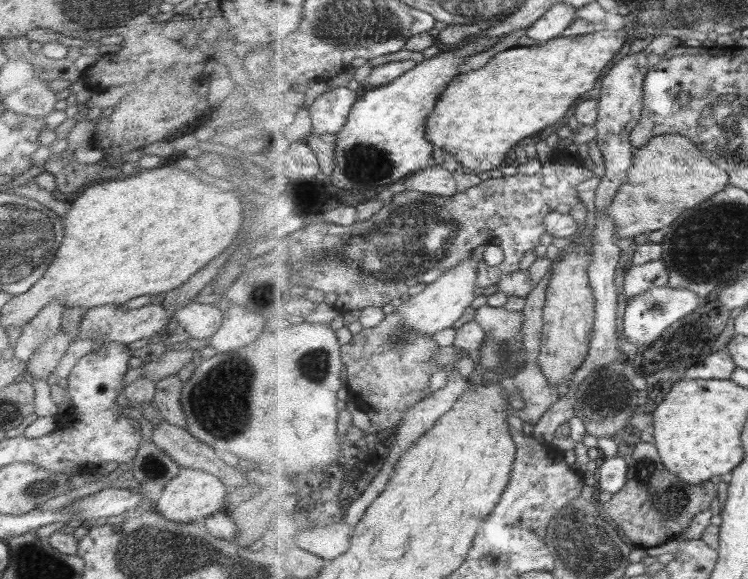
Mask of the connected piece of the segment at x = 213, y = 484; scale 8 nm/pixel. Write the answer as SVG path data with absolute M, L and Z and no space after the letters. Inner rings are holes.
M181 468L154 502L154 510L166 520L176 523L204 521L218 511L226 510L228 488L213 474L190 468Z

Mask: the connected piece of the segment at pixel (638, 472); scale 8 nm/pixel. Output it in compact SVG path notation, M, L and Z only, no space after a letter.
M656 442L638 443L629 461L630 473L626 487L601 505L604 513L634 547L654 548L677 540L690 529L696 516L710 510L712 502L720 496L719 487L714 482L689 484L672 474L664 464Z

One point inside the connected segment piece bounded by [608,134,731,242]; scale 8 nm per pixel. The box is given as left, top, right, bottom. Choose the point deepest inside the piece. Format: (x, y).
(671, 174)

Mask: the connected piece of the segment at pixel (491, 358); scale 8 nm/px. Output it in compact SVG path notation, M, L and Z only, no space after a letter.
M489 304L477 309L476 319L483 324L487 332L487 344L481 349L480 364L492 369L499 377L513 378L526 365L526 347L522 328L525 315L523 312L512 312L506 307L496 308Z

